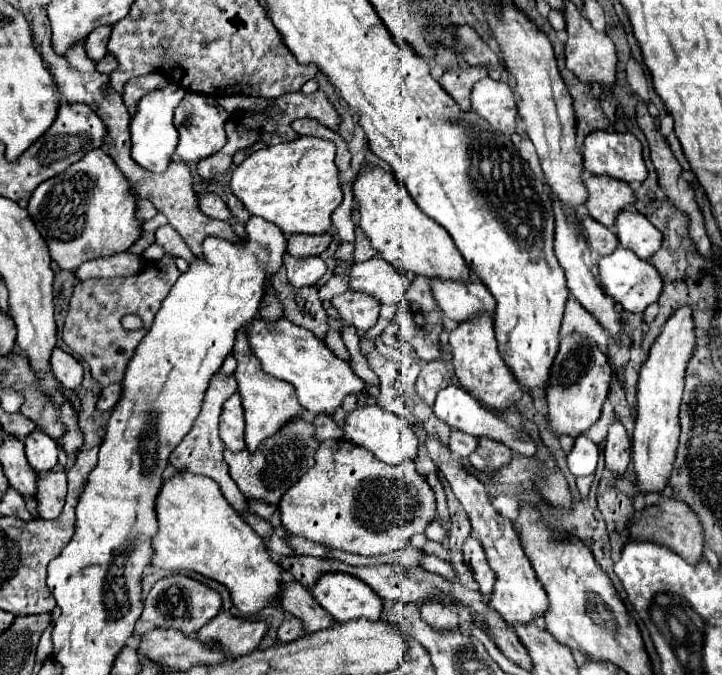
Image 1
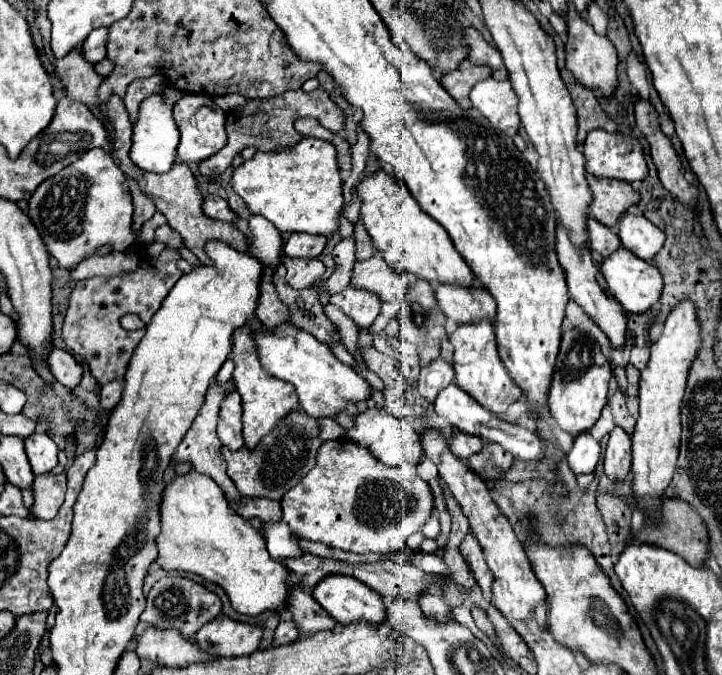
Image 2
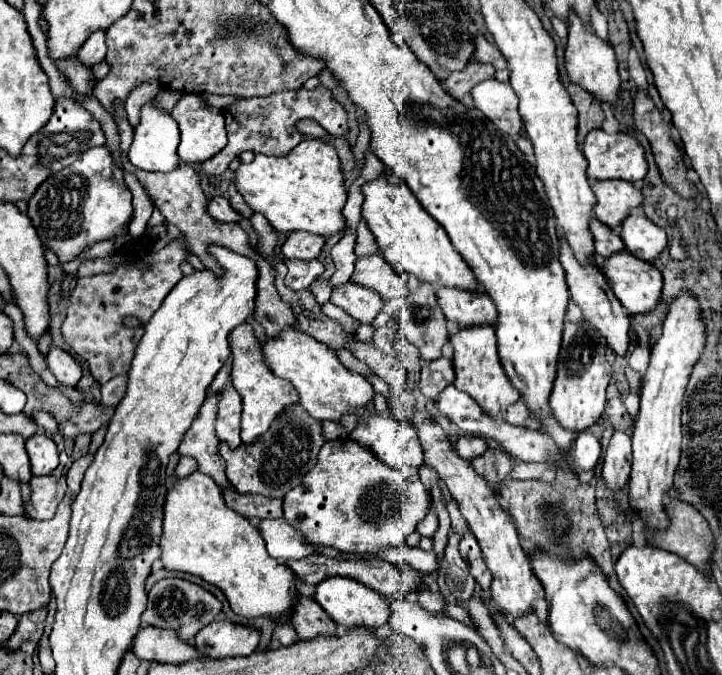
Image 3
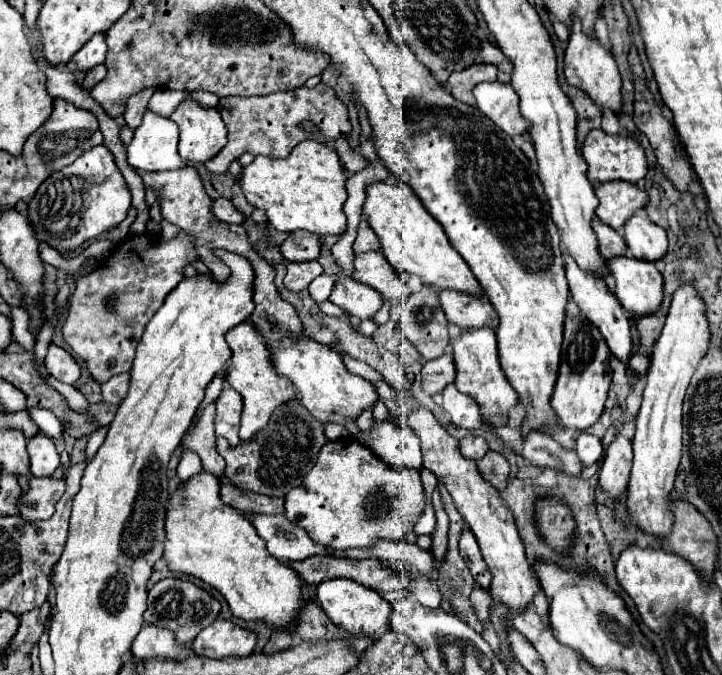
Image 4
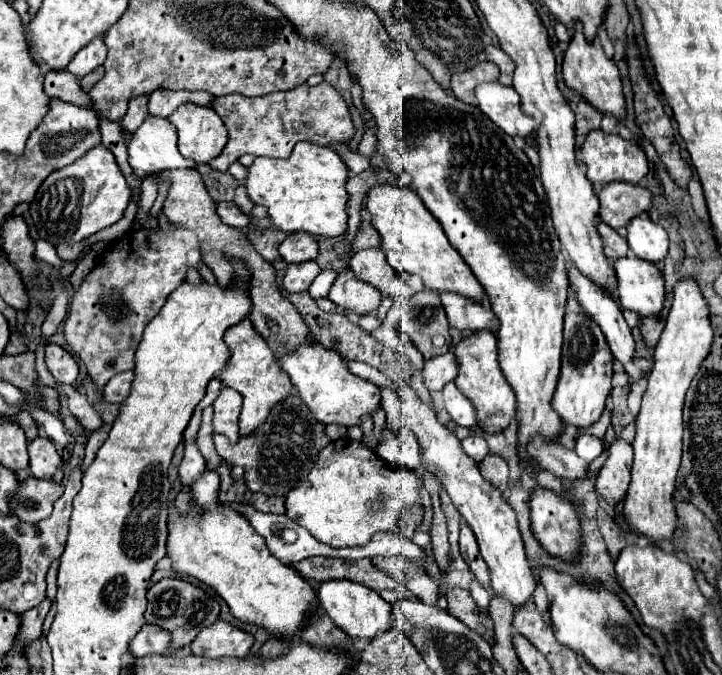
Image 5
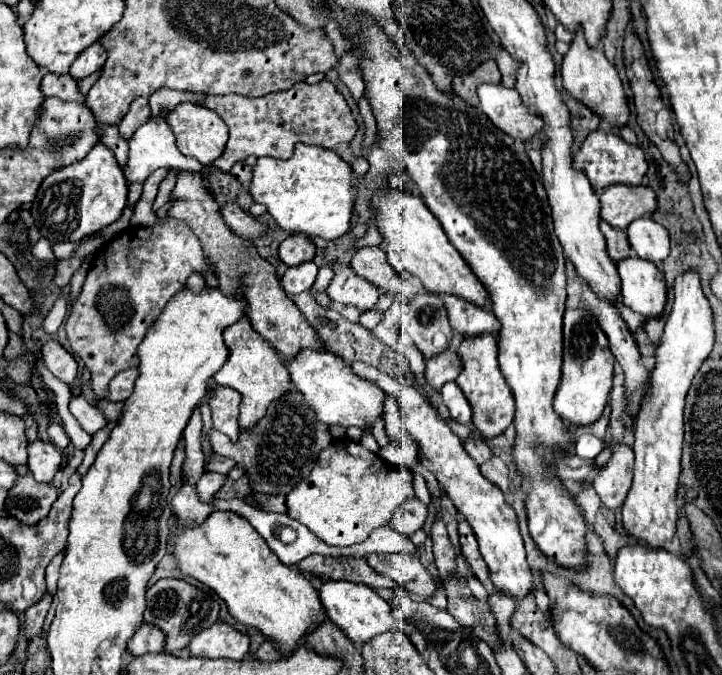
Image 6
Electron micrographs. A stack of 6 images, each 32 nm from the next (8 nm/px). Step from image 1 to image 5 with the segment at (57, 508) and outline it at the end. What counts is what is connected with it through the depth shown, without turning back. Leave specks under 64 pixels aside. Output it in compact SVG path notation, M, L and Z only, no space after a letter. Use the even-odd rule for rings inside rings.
M28 476L24 484L20 484L16 492L16 500L12 502L14 514L24 522L40 522L52 514L54 502L62 496L64 484L54 480L38 480Z

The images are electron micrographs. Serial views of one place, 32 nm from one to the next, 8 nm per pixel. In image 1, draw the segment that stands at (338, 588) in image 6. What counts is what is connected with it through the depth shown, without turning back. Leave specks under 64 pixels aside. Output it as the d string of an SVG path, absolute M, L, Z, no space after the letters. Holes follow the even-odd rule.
M324 572L312 588L312 596L336 620L380 620L382 600L360 578L346 572Z

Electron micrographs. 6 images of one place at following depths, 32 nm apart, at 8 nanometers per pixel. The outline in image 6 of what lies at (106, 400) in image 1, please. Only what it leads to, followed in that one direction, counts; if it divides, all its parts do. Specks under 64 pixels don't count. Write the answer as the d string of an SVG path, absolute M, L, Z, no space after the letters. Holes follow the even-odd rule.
M130 368L130 370L116 374L108 384L108 396L106 398L112 402L124 402L132 394L134 380L136 380L136 368Z

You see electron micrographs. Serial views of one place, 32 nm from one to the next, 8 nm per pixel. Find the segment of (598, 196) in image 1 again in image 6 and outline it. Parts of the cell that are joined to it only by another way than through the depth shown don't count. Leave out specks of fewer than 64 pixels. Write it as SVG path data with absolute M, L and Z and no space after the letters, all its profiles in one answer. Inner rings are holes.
M612 184L598 192L598 196L600 218L618 230L624 230L632 220L656 210L656 196L646 186Z

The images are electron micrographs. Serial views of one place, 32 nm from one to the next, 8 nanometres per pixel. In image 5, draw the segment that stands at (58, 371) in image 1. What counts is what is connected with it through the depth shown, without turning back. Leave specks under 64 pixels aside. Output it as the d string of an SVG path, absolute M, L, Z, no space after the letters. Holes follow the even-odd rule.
M48 342L48 346L46 346L46 366L48 366L50 374L58 382L64 382L64 384L74 384L78 378L78 372L80 372L72 354L52 342Z

